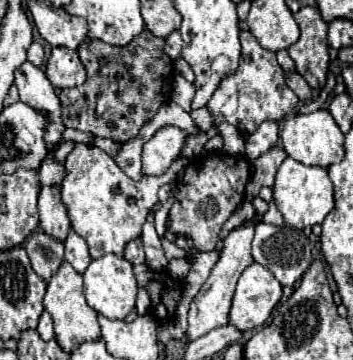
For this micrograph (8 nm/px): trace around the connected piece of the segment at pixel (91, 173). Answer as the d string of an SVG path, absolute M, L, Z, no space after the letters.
M74 144L72 152L64 160L66 176L62 180L60 198L68 210L72 230L86 240L90 256L92 258L102 258L104 254L122 256L126 244L142 234L146 214L158 202L158 188L166 182L176 182L184 174L188 162L190 162L188 158L180 156L162 176L144 176L142 180L134 182L98 146Z

